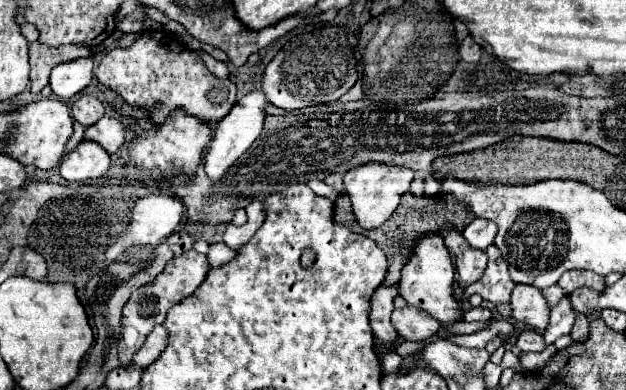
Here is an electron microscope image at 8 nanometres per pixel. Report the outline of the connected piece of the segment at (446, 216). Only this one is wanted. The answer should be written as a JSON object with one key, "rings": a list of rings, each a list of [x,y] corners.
{"rings":[[[404,194],[402,202],[398,206],[398,210],[390,216],[390,220],[386,220],[386,224],[382,224],[380,228],[374,228],[368,232],[368,238],[374,240],[382,252],[386,254],[388,260],[388,272],[386,272],[386,280],[382,282],[384,286],[396,286],[400,282],[400,272],[402,266],[406,264],[406,260],[412,254],[414,244],[432,232],[440,232],[444,230],[446,224],[452,224],[454,230],[462,232],[466,228],[470,214],[468,214],[468,206],[462,204],[460,200],[454,198],[428,198],[428,196],[412,196],[412,194]]]}

